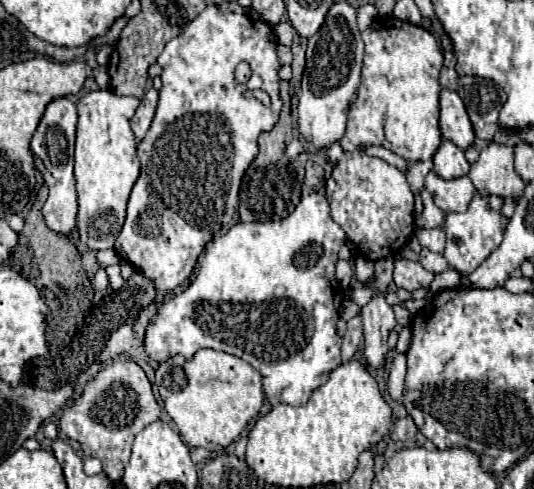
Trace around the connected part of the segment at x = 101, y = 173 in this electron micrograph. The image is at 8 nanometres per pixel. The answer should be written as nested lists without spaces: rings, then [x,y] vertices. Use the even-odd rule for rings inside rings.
[[[93,90],[85,94],[79,108],[79,124],[77,124],[77,144],[75,144],[75,178],[77,178],[77,196],[79,196],[79,212],[77,212],[77,230],[81,242],[89,250],[109,250],[113,248],[115,238],[121,232],[125,222],[125,208],[135,180],[139,178],[139,162],[137,162],[137,140],[129,126],[131,116],[135,114],[139,100],[133,96],[117,96],[111,90]]]

